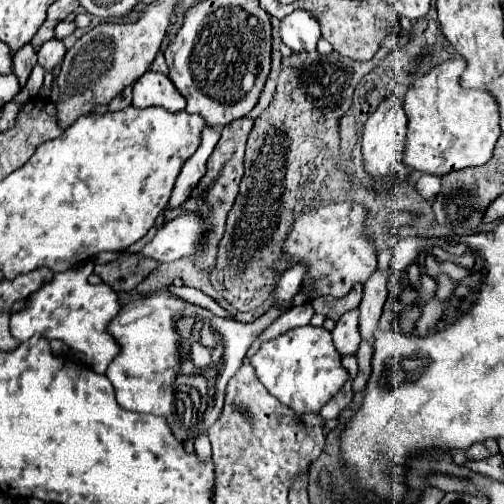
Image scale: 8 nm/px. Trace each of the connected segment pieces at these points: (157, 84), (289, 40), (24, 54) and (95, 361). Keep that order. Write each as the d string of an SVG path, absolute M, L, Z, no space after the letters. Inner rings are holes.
M148 71L134 83L134 107L162 107L166 111L184 111L186 99L178 93L178 89L170 83L164 73Z
M294 11L280 21L280 39L292 51L316 51L320 25L308 11Z
M24 45L24 47L16 53L16 57L14 57L14 71L12 71L12 73L18 77L20 87L26 85L28 75L30 75L30 71L32 71L34 65L36 65L36 53L34 53L32 45Z
M88 261L72 271L64 271L54 275L54 279L50 283L46 283L40 291L36 291L32 297L28 297L26 301L26 309L20 313L14 313L10 319L10 331L14 335L14 339L18 339L20 343L34 337L34 335L44 335L46 339L60 339L64 341L68 347L84 353L88 357L88 365L96 371L96 373L104 373L108 363L116 357L118 353L118 345L116 341L106 333L106 327L110 323L110 319L114 319L120 311L116 293L106 287L104 283L100 285L90 285L88 283L88 275L92 273L94 265ZM58 307L66 307L68 311L60 313L60 319L66 321L54 321L52 313Z

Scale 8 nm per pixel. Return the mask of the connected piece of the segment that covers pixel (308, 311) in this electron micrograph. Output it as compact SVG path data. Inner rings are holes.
M310 303L294 305L292 311L286 311L286 315L278 317L270 327L266 327L266 329L256 337L256 341L252 343L252 353L260 347L262 341L268 341L268 339L272 339L272 337L276 337L276 335L280 335L280 333L284 333L284 331L290 331L290 329L294 329L294 327L308 325L310 319L312 319L312 315L314 315L314 309L312 309Z

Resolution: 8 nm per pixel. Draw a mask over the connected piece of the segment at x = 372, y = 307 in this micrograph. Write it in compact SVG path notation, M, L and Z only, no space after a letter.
M374 271L364 283L364 297L358 305L360 309L360 335L366 341L374 341L374 331L382 315L382 307L388 299L388 277L390 271Z

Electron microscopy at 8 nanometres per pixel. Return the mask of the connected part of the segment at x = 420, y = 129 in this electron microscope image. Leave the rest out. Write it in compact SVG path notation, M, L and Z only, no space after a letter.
M450 59L442 61L436 67L432 67L426 75L416 79L404 97L404 111L408 117L408 131L406 131L406 147L402 151L402 161L406 167L428 173L428 175L446 175L456 169L464 167L476 167L486 163L492 157L496 139L500 137L500 117L498 117L498 105L494 97L480 89L462 89L458 79L462 71L466 69L466 63L462 59Z

